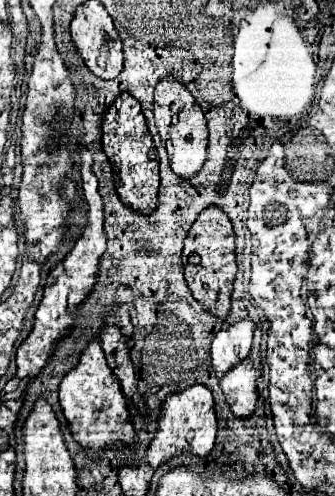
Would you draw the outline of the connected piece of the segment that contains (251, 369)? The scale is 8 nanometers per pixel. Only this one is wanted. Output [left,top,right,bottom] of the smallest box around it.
[219,357,257,417]

